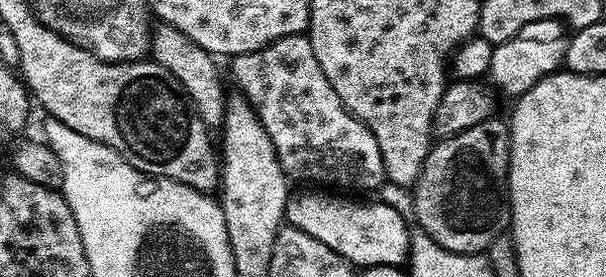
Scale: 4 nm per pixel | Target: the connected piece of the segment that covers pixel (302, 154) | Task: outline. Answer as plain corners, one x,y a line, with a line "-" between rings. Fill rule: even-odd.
296,35
294,37
282,37
273,43
269,43
265,47
261,47
257,51
249,51
248,53
237,53
230,58
231,61
231,77
235,80
235,85
240,94
246,97
247,102
254,109
255,114
259,117
259,122
265,127
265,131
269,135
269,139
275,148
277,159
281,163
284,173
292,182
295,181
312,181
315,187
331,187
327,185
336,185
336,190
351,191
347,189
371,189
378,190
379,186
384,184
387,172
383,166
381,159
381,151
377,147
377,139
369,131
367,125
361,124
353,114
341,103
341,99
337,95
337,91
333,91
333,87
329,83
329,79
325,79
325,71
321,71
321,63
317,63
317,55
313,55
313,47
311,40
306,35

